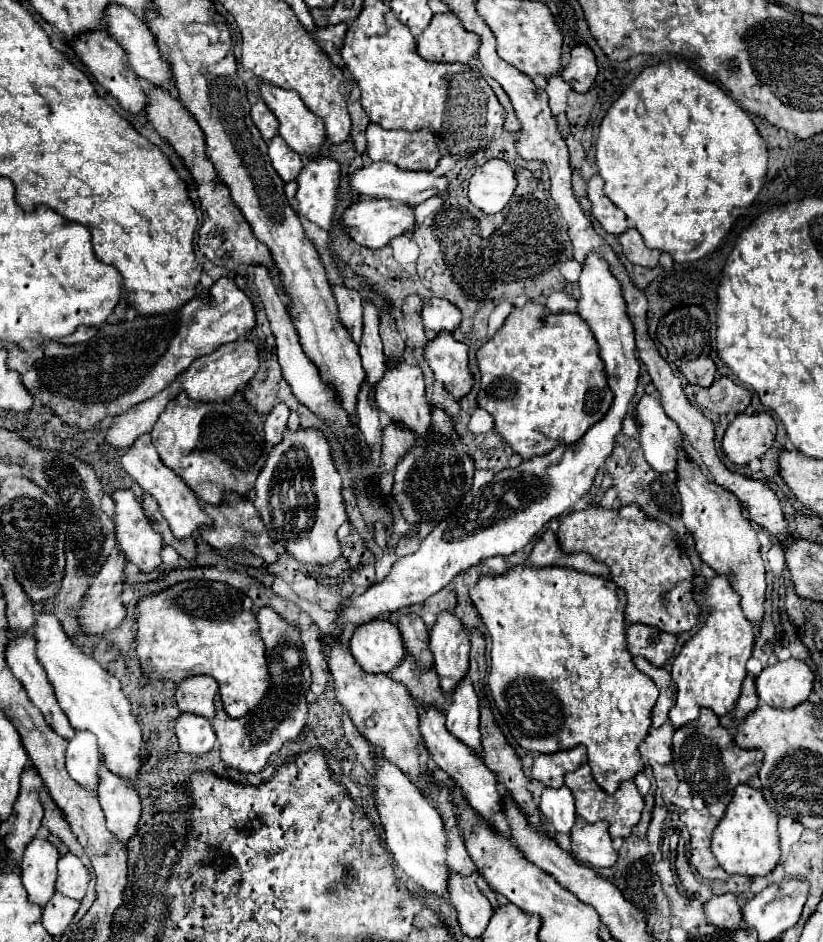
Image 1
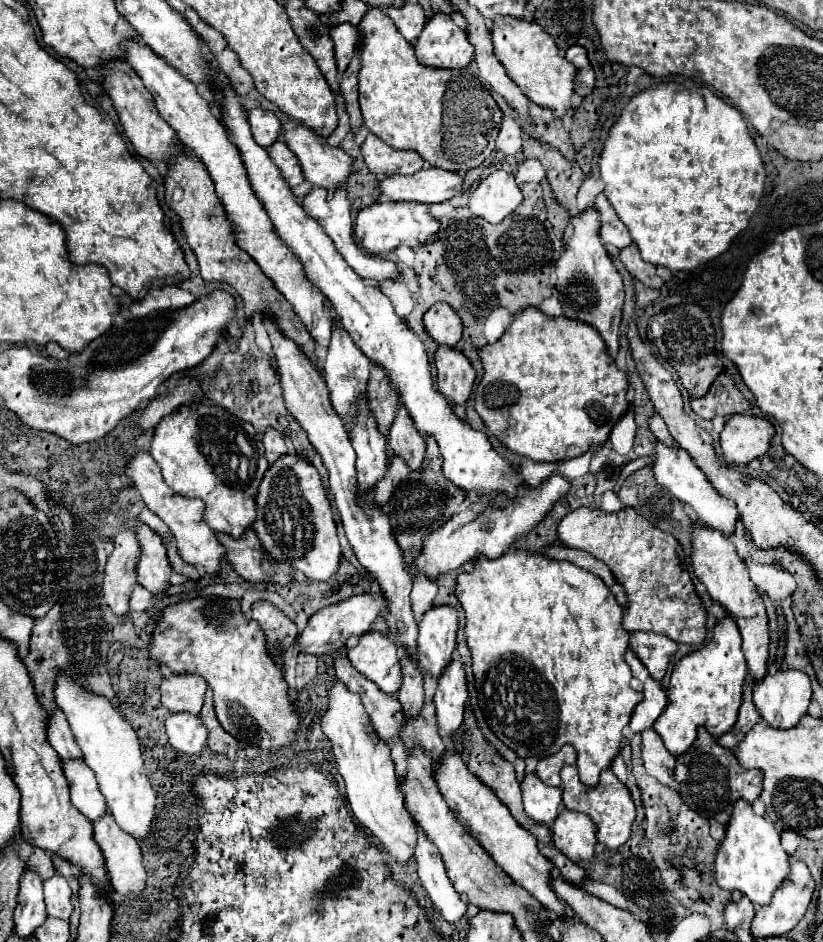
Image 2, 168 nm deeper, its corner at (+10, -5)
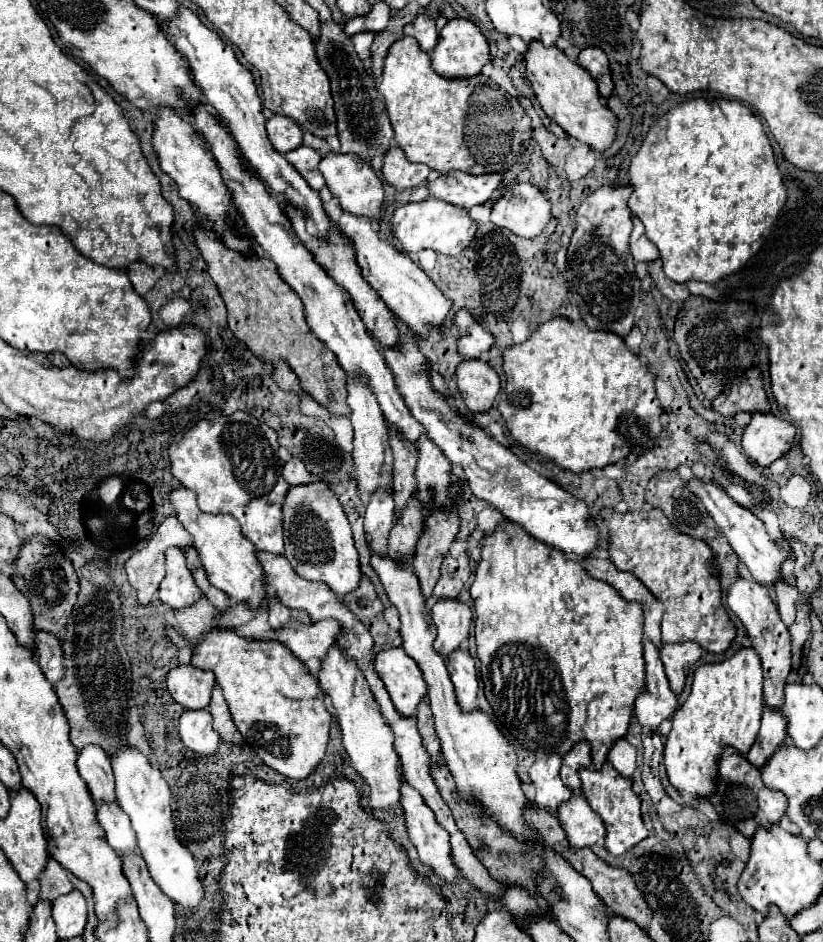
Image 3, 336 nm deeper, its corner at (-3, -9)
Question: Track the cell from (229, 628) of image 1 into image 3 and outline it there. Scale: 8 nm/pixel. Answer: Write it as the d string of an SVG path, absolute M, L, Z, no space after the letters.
M215 627L203 633L203 637L193 645L191 665L215 673L215 679L223 689L225 701L231 709L235 727L243 735L245 743L257 751L267 767L291 779L305 779L323 759L329 741L331 713L323 703L323 691L319 689L319 683L307 673L303 663L297 661L297 657L293 657L289 649L285 649L283 643L247 639L237 635L233 629Z

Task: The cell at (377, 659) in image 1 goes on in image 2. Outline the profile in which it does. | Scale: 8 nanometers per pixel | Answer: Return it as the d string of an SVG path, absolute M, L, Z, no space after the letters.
M368 631L360 635L360 643L348 649L352 665L370 681L374 681L384 693L394 695L402 685L402 671L398 659L398 647L382 633Z

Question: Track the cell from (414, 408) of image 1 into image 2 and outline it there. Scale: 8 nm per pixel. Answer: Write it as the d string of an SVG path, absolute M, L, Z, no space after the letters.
M400 407L392 423L390 449L394 451L394 455L402 457L412 471L418 471L422 469L422 463L424 463L426 439L416 431L414 421L410 421L410 415L404 411L406 409Z

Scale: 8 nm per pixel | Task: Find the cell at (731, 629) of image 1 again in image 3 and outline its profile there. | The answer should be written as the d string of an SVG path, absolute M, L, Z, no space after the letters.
M741 647L735 655L725 659L723 663L705 663L699 665L693 673L691 695L673 715L673 727L665 739L665 769L671 785L683 795L683 799L709 797L715 791L715 775L717 775L717 759L721 757L721 749L725 745L737 749L739 753L747 753L757 737L761 711L763 711L763 667L757 651L753 647Z

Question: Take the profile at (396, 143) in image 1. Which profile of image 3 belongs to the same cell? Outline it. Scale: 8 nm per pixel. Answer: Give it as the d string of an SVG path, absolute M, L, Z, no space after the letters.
M393 145L385 153L383 159L383 177L389 185L393 185L397 191L419 187L427 181L431 169L423 163L411 163L405 153Z

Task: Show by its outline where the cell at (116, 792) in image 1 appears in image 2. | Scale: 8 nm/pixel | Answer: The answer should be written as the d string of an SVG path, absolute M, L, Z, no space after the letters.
M108 813L106 817L102 817L100 821L94 823L94 839L100 845L104 859L106 859L106 869L108 869L108 877L112 883L112 889L128 899L138 899L146 887L146 869L142 865L142 851L138 841L134 841L132 835L124 833L114 817Z

